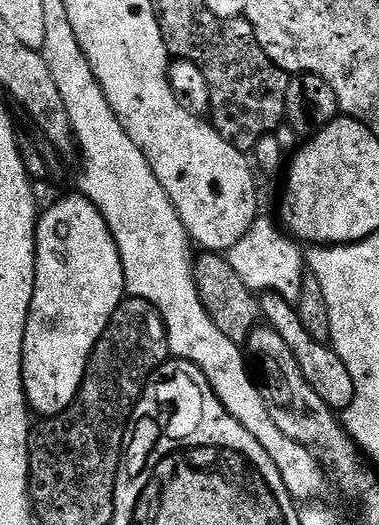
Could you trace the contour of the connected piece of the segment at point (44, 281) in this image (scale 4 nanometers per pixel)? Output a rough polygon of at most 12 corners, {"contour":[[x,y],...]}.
{"contour":[[81,194],[34,229],[22,347],[39,417],[74,401],[126,295],[106,219]]}

